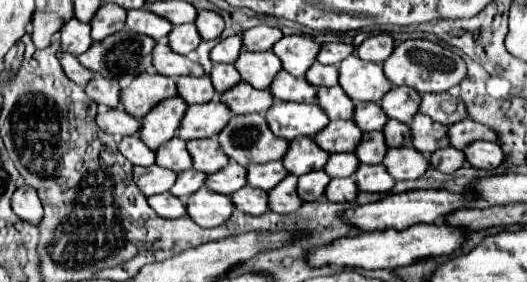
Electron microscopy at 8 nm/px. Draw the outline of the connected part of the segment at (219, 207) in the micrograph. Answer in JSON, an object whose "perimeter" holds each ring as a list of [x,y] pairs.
{"perimeter":[[[200,189],[186,199],[186,215],[200,227],[218,227],[232,215],[234,203],[226,195],[216,195],[210,189]]]}

